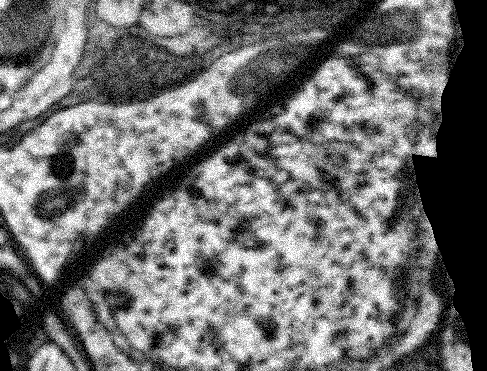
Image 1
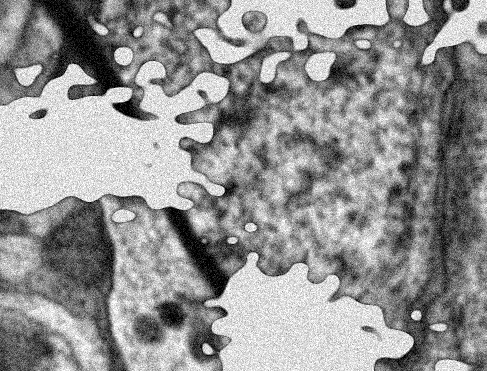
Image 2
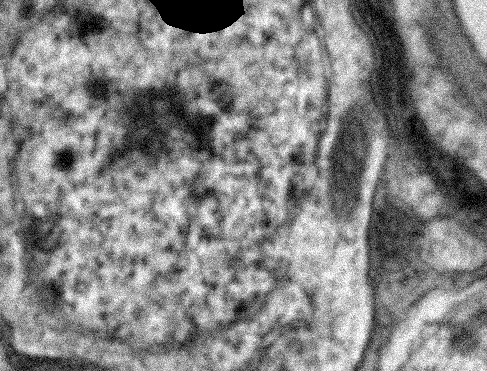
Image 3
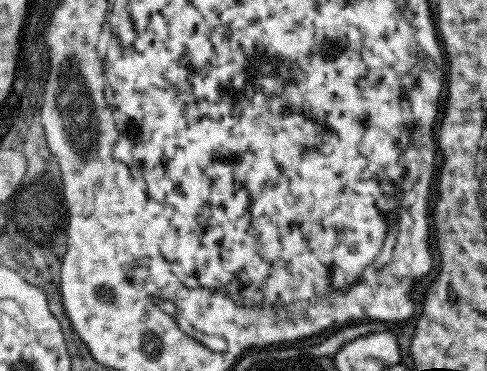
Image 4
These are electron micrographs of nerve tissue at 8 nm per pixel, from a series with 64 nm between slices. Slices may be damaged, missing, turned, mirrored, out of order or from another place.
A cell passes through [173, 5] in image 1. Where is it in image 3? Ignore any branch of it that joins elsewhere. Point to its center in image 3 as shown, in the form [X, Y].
[421, 192]

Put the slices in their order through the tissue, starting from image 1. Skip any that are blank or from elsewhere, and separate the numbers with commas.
1, 2, 4, 3

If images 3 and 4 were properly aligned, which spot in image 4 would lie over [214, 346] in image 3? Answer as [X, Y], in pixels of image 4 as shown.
[222, 312]

